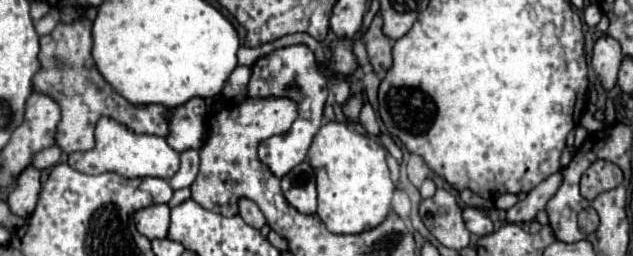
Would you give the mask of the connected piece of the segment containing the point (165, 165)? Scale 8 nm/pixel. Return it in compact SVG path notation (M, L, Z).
M100 117L96 123L96 147L90 151L76 151L68 155L68 165L80 173L98 175L98 173L116 173L124 179L138 179L138 177L162 177L170 179L180 167L180 155L166 143L164 137L158 135L144 135L134 133L126 125L110 119Z

